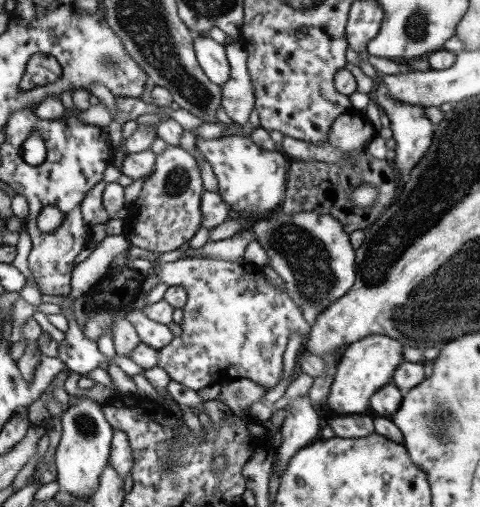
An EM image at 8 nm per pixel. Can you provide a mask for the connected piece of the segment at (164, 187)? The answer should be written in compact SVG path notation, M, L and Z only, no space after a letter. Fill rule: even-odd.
M166 146L166 149L155 155L151 173L143 179L136 199L127 206L121 235L132 246L152 253L162 254L178 249L200 227L199 201L202 192L196 160L180 147Z

